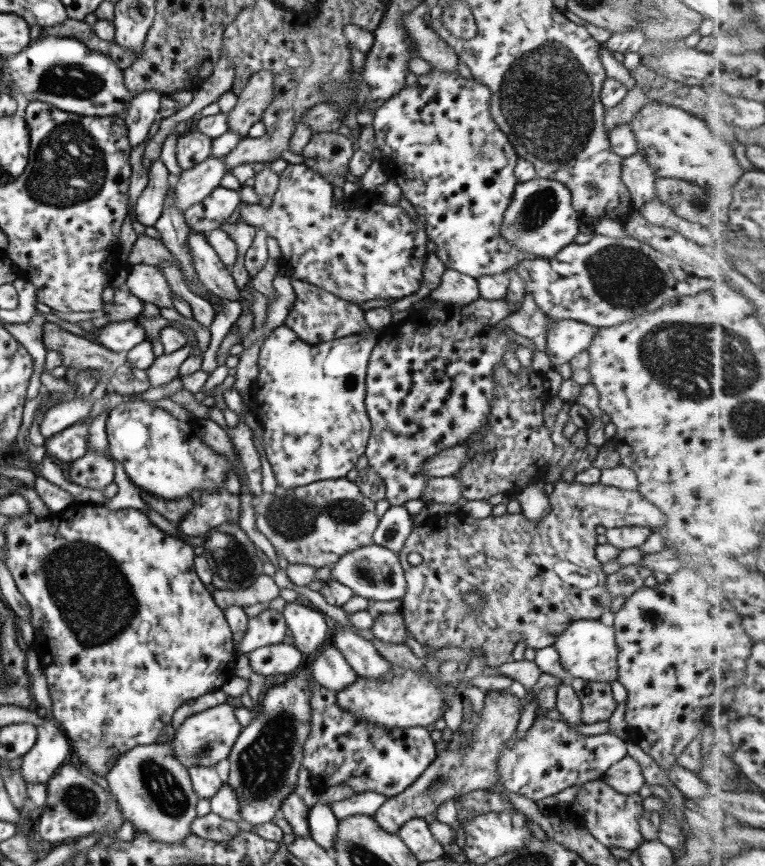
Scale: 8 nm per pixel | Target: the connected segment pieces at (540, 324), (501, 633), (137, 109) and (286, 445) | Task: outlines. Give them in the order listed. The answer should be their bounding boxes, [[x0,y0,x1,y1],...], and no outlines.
[[495,292,547,354],[398,479,668,667],[124,89,163,147],[252,324,380,489]]

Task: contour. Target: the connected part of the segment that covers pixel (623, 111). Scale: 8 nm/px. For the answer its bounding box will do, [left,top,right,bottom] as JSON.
[604,84,651,132]

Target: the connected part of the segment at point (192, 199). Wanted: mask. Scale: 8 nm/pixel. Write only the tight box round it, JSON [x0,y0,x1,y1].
[175,156,229,214]

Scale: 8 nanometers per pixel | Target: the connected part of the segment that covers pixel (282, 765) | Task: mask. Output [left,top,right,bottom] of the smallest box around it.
[227,667,313,824]

